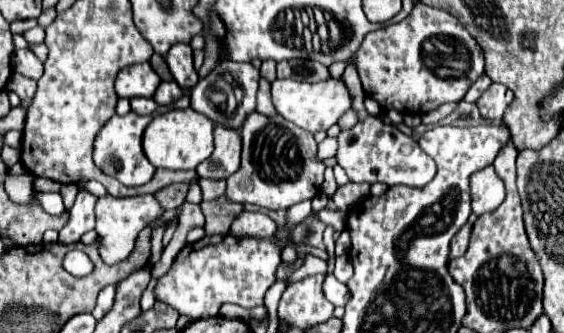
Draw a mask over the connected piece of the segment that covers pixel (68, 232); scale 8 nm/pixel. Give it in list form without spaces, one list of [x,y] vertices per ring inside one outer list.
[[[81,189],[77,193],[75,205],[71,207],[71,219],[65,225],[63,231],[59,231],[59,241],[61,243],[77,243],[79,237],[95,227],[95,205],[97,205],[97,195]]]

